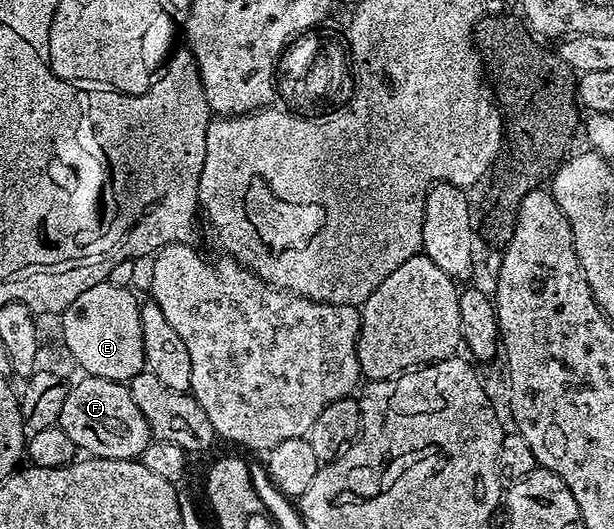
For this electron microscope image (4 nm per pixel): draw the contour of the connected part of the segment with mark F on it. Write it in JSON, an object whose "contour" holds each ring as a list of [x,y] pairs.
{"contour":[[[89,375],[79,376],[79,381],[71,384],[64,399],[63,410],[60,411],[57,424],[72,439],[75,450],[92,457],[103,457],[104,459],[128,459],[129,461],[141,458],[142,452],[151,443],[150,428],[140,415],[140,407],[132,399],[129,388],[121,381],[109,381]]]}

